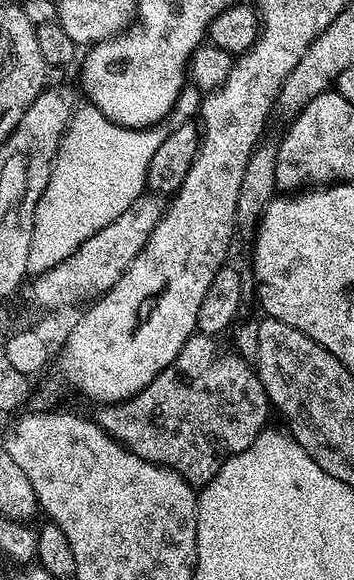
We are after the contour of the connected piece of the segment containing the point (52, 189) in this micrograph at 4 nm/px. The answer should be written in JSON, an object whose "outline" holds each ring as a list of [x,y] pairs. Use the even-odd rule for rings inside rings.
{"outline":[[[85,102],[82,105],[69,119],[69,127],[65,129],[65,135],[61,137],[61,144],[57,147],[57,158],[53,162],[53,173],[47,182],[47,190],[43,190],[43,198],[37,203],[31,254],[27,254],[29,274],[46,272],[59,266],[59,262],[75,254],[75,250],[79,250],[79,246],[87,242],[91,234],[113,224],[115,218],[123,214],[123,210],[130,208],[146,191],[151,158],[170,133],[170,129],[165,126],[124,128],[111,122],[111,118],[104,116],[94,104]]]}

